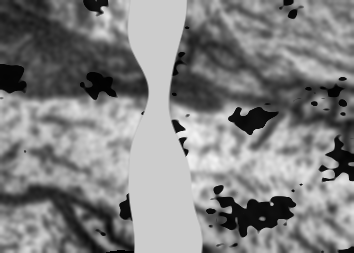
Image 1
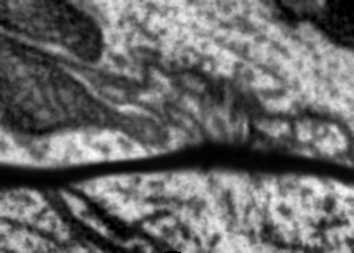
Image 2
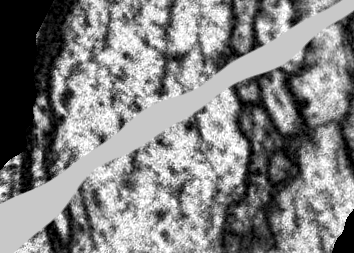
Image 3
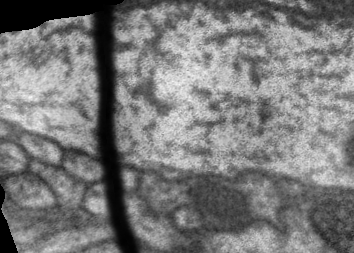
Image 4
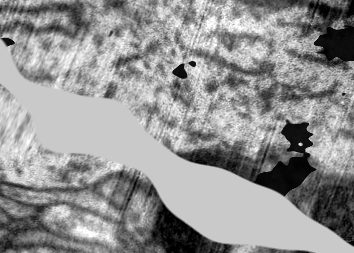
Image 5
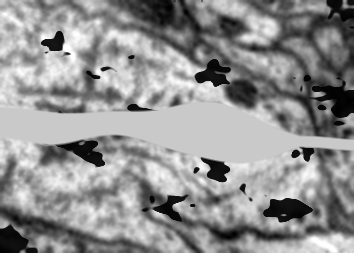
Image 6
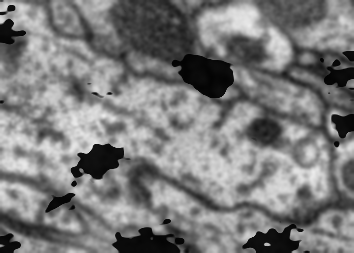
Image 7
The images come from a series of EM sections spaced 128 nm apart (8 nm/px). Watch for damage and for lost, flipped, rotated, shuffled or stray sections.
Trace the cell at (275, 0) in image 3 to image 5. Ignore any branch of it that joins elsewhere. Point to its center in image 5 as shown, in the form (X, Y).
(62, 217)

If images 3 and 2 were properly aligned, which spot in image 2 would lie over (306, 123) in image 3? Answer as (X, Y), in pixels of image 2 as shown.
(249, 62)

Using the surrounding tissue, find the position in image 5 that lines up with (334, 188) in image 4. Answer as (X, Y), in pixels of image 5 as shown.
(328, 170)

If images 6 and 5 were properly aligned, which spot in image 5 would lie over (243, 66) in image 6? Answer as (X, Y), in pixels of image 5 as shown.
(82, 191)

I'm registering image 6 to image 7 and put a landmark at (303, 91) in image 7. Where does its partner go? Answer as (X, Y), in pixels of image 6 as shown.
(279, 53)

